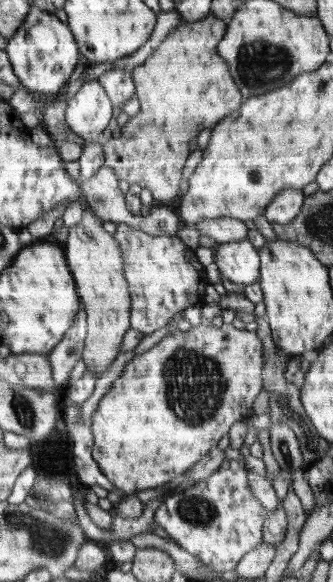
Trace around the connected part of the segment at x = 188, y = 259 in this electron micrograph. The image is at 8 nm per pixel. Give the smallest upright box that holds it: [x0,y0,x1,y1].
[115,222,209,334]

